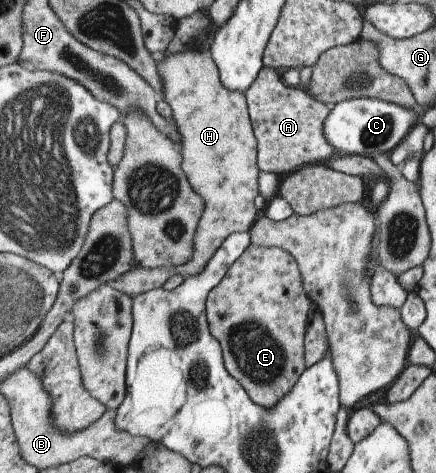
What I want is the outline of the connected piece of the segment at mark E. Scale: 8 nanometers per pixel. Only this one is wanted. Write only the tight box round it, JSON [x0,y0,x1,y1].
[205,244,311,407]

